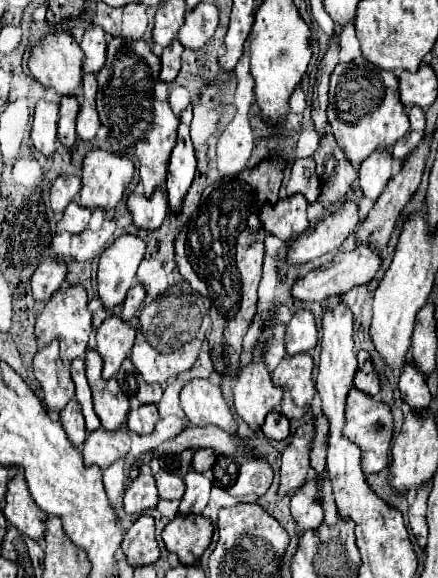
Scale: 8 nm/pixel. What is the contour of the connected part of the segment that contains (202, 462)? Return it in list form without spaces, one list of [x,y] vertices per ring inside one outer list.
[[[201,448],[201,450],[195,452],[195,458],[193,458],[193,470],[203,474],[203,472],[207,472],[207,470],[213,468],[215,460],[217,460],[217,456],[215,456],[215,452],[213,452],[211,448]]]

